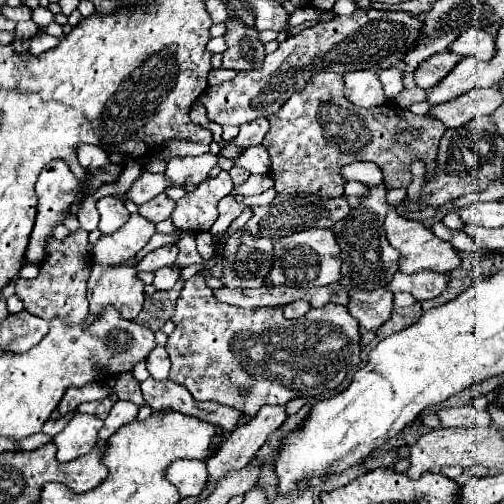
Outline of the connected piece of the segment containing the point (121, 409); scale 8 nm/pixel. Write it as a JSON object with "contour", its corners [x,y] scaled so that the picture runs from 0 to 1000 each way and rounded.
{"contour":[[[230,796],[206,835],[206,847],[198,851],[198,871],[210,875],[234,847],[270,831],[270,823],[274,823],[274,808],[262,796]]]}

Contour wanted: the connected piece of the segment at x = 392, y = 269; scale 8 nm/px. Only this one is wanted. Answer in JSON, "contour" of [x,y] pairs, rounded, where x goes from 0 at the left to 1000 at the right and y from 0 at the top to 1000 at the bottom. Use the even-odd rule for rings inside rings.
{"contour":[[[738,371],[734,383],[710,403],[687,438],[671,438],[659,458],[667,462],[667,478],[675,486],[679,514],[679,558],[675,565],[690,577],[690,617],[714,641],[714,661],[750,657],[774,633],[782,609],[782,585],[770,577],[770,562],[790,538],[790,498],[774,490],[766,462],[758,454],[762,431],[770,419],[766,403],[766,371]]]}

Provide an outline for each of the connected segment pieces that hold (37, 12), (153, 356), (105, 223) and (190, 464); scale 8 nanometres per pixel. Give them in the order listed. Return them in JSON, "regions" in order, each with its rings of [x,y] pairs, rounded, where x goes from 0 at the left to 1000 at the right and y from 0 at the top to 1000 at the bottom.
{"regions":[[[[75,12],[63,22],[63,40],[79,52],[91,52],[107,42],[107,28],[93,16]]],[[[310,685],[298,704],[290,708],[290,732],[298,736],[298,744],[306,752],[329,752],[333,736],[337,736],[337,712],[333,700],[321,685]]],[[[210,387],[202,395],[190,399],[190,415],[198,423],[198,442],[194,454],[202,458],[202,466],[222,466],[226,458],[234,458],[258,431],[254,415],[246,411],[246,399],[222,387]]],[[[353,911],[329,935],[361,986],[389,986],[409,962],[409,919],[393,911]]]]}

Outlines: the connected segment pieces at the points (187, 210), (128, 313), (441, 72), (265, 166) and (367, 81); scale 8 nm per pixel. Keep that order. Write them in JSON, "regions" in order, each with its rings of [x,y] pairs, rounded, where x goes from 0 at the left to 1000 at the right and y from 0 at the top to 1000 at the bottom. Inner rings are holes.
{"regions":[[[[437,339],[433,351],[413,351],[401,363],[389,367],[385,379],[369,383],[357,399],[349,399],[349,411],[341,419],[341,442],[353,454],[377,454],[377,458],[413,458],[421,450],[421,442],[433,435],[433,399],[440,391],[448,391],[460,379],[460,355],[452,347],[452,339]]],[[[258,510],[254,518],[238,522],[238,526],[202,526],[194,518],[183,522],[183,542],[175,554],[175,597],[179,597],[179,621],[171,633],[179,633],[179,641],[187,637],[187,629],[202,617],[202,609],[210,605],[226,605],[246,633],[270,633],[270,625],[282,613],[286,601],[286,562],[274,554],[274,510]]],[[[877,101],[877,105],[861,105],[857,113],[849,113],[845,121],[837,121],[825,141],[821,141],[821,157],[825,169],[837,177],[857,177],[861,169],[869,169],[921,113],[913,113],[909,105],[897,101]]],[[[524,288],[492,292],[460,319],[464,319],[464,327],[492,335],[500,347],[528,347],[536,339],[536,315],[532,315]]],[[[702,141],[683,149],[683,188],[710,212],[750,212],[766,204],[746,141]]]]}

